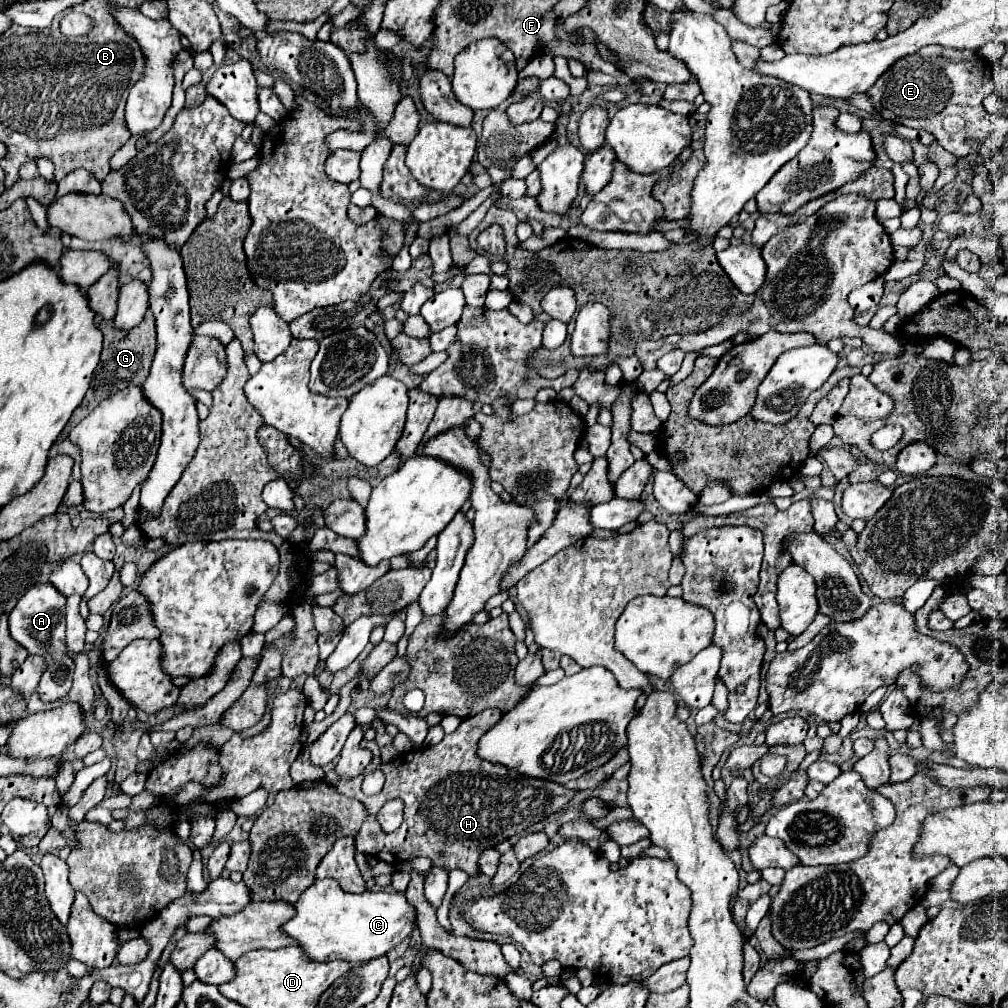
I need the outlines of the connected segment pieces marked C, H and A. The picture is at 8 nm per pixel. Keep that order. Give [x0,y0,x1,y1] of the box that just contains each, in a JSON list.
[[283,879,415,963],[337,709,575,877],[9,583,75,703]]

